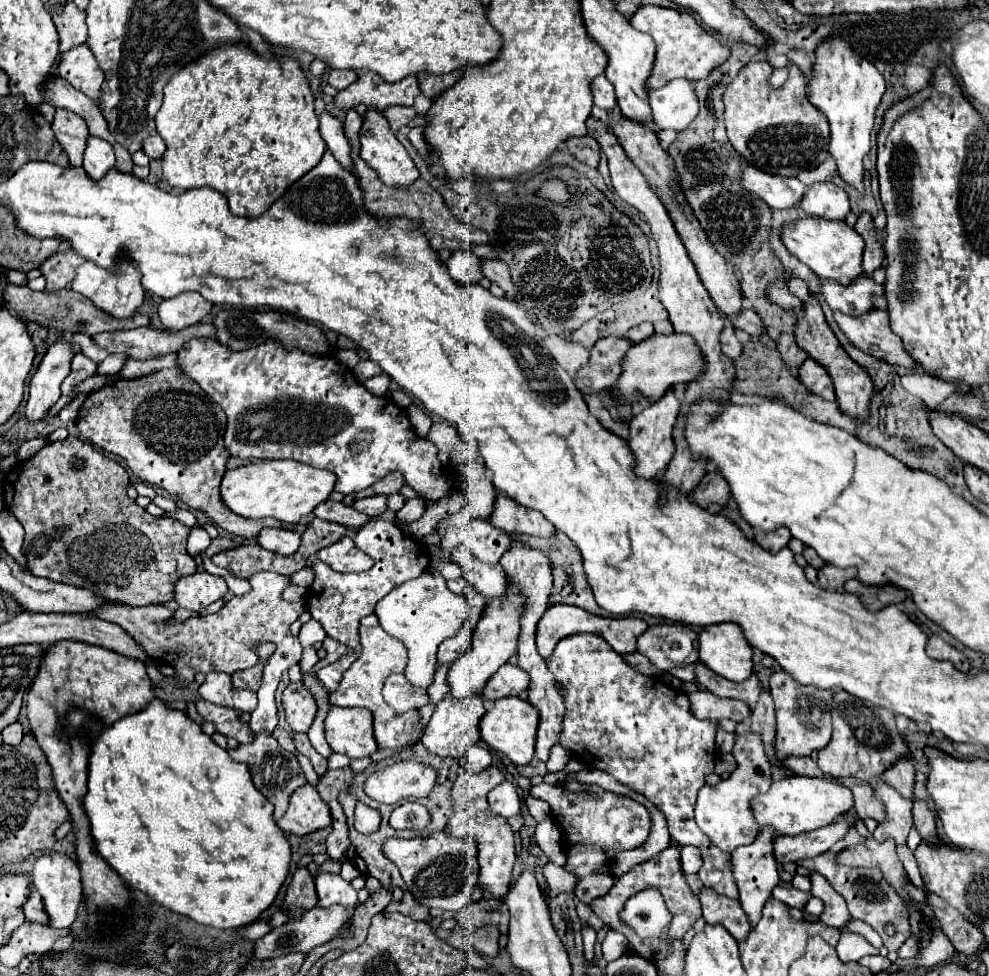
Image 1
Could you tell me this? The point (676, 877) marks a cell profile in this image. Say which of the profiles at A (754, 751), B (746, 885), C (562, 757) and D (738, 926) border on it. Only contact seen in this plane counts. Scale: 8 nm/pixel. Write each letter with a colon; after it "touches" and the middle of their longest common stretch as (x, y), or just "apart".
A: apart
B: apart
C: apart
D: touches (700, 904)

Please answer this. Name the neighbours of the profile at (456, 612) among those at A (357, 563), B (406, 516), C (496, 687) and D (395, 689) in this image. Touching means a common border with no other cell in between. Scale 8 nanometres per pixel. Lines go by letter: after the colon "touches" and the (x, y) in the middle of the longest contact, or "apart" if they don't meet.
A: apart
B: apart
C: apart
D: touches (408, 682)

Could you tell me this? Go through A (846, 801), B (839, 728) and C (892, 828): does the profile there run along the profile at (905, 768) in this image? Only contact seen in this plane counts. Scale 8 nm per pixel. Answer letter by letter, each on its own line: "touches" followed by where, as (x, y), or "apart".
A: apart
B: touches (894, 762)
C: touches (894, 788)

